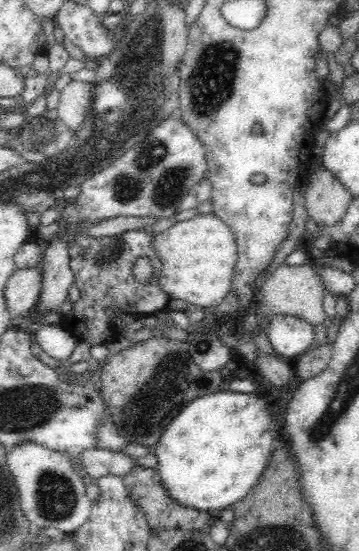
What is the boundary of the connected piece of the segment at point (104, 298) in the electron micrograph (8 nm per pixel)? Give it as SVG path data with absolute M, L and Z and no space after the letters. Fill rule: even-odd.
M138 229L124 231L120 236L97 239L84 237L77 241L76 245L80 246L80 251L84 250L84 255L74 255L69 261L69 266L74 272L75 285L81 296L74 302L74 310L67 315L62 314L60 321L60 326L67 329L76 339L76 347L66 359L52 359L41 347L31 347L31 352L44 365L66 372L72 363L90 359L92 343L106 344L118 335L117 324L113 322L115 310L124 315L153 315L167 308L170 299L157 281L161 274L162 262L152 246L157 235L146 229ZM143 256L148 257L153 267L153 277L146 283L140 283L132 276L132 263Z

